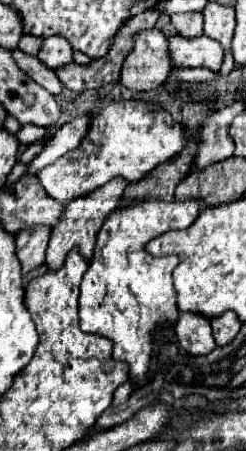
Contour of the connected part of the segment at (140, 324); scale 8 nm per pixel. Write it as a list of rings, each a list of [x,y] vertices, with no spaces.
[[[202,199],[170,201],[170,203],[136,203],[136,207],[114,209],[96,239],[96,247],[80,285],[80,329],[112,339],[114,359],[130,365],[132,381],[144,385],[152,357],[152,329],[162,321],[178,319],[176,291],[172,271],[180,261],[176,255],[150,257],[144,249],[154,237],[172,231],[188,229],[200,215]]]

